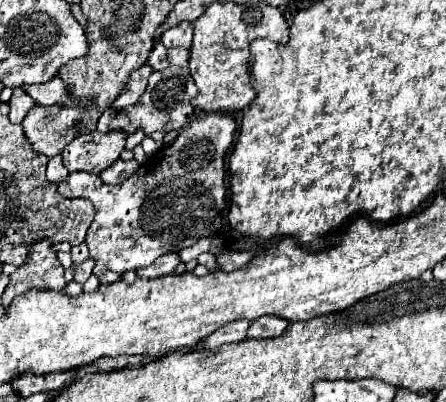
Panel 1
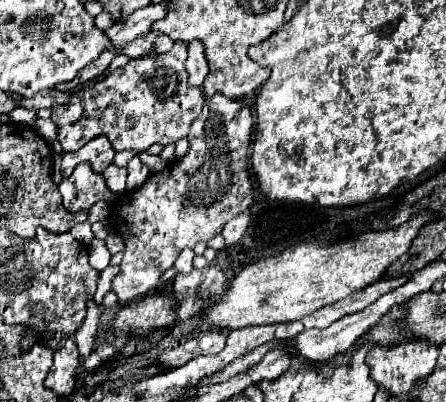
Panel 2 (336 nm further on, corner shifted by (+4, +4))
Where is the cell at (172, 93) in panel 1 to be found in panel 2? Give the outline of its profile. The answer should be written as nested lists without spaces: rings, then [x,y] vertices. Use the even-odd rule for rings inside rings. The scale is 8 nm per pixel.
[[[175,42],[171,52],[129,60],[103,82],[71,96],[71,104],[51,108],[51,120],[57,126],[57,140],[63,152],[75,152],[101,134],[111,140],[117,152],[133,150],[135,154],[145,152],[151,144],[167,146],[185,138],[205,102],[201,88],[187,84],[185,60],[187,44]]]

